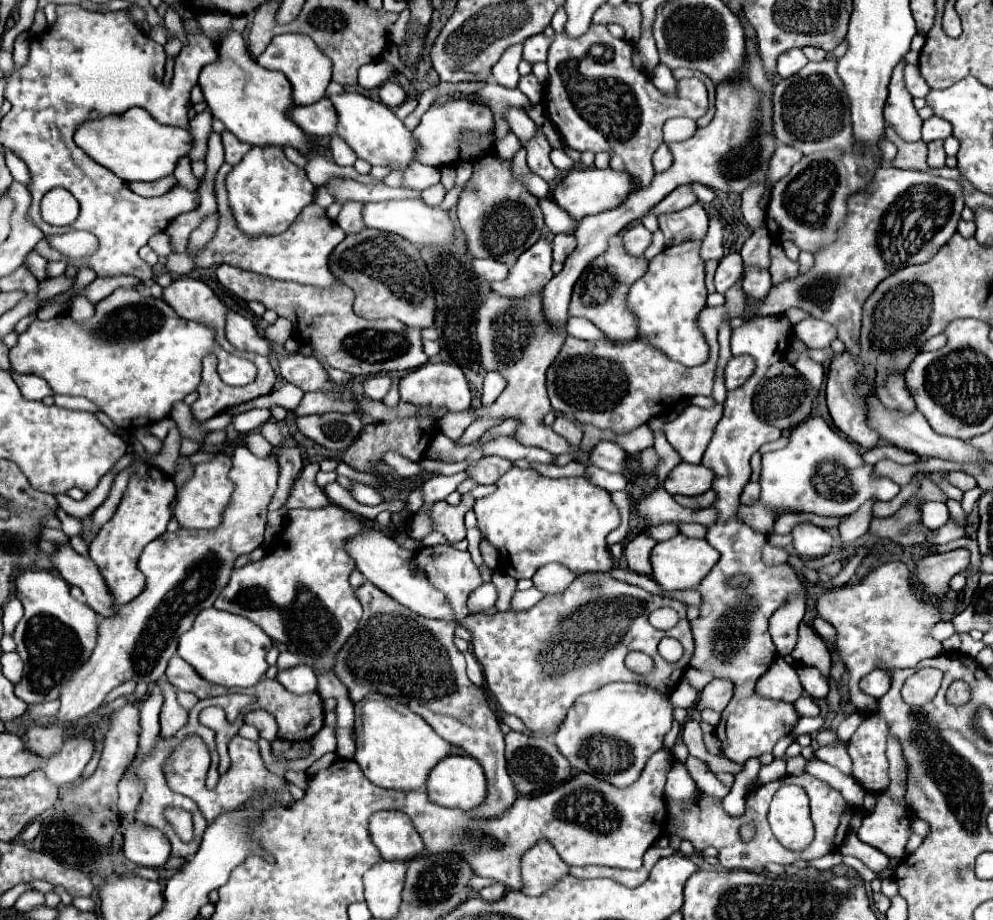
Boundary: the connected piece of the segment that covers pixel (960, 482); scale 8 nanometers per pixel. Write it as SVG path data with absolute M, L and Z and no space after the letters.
M961 470L949 472L949 474L947 474L947 482L951 482L951 484L953 484L955 488L959 488L961 492L967 492L967 490L971 490L971 488L977 486L975 478L969 476L969 474L965 474L965 472L961 472Z

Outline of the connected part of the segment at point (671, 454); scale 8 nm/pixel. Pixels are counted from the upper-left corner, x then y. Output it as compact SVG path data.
M655 432L655 452L659 456L659 462L657 462L657 478L659 478L659 486L663 482L663 478L669 474L669 470L677 464L681 464L681 456L675 452L675 448L667 442L667 438L661 434L661 432Z

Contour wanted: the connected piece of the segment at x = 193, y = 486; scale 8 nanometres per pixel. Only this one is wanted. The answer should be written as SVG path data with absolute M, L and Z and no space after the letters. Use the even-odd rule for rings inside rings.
M225 452L215 454L209 462L197 464L193 470L193 476L179 488L175 496L175 518L181 524L181 528L213 528L219 526L221 510L225 508L225 502L229 502L229 496L235 488L235 484L229 478L231 470L231 456Z

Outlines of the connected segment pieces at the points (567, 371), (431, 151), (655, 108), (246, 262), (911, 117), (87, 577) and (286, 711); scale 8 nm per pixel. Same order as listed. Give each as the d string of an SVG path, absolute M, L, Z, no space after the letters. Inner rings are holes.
M741 282L725 292L725 304L717 308L703 308L697 316L697 326L709 344L709 360L701 366L687 368L671 360L655 346L645 342L645 338L635 338L627 342L617 340L597 340L585 342L567 336L557 360L547 370L547 394L555 412L577 418L579 422L591 424L601 430L613 430L615 434L627 434L629 430L649 422L655 416L673 412L675 404L683 398L693 398L697 394L711 396L715 364L719 358L717 330L723 322L741 316Z
M449 100L443 106L431 106L421 124L413 130L413 138L417 142L417 160L427 166L453 166L459 160L459 146L463 142L463 132L473 132L479 136L491 134L495 128L493 112L487 106L473 106L469 100Z
M591 24L589 30L581 38L569 38L565 32L559 32L553 36L553 42L549 46L547 66L549 66L549 82L545 92L545 108L551 118L551 122L561 132L565 144L573 150L577 150L579 144L593 144L593 153L607 151L611 154L611 168L617 172L627 172L637 190L643 190L653 180L653 166L651 156L661 146L661 126L667 118L673 118L677 114L697 114L691 118L701 118L707 112L707 90L705 84L697 78L685 78L681 80L681 92L679 98L667 98L663 96L649 80L645 72L639 72L631 64L633 46L623 38L613 38L603 24Z
M223 164L215 176L215 196L217 201L217 211L219 213L219 224L217 232L213 234L211 242L207 246L193 250L191 258L195 262L195 268L209 268L213 264L233 264L243 270L251 270L269 278L277 280L293 280L301 284L315 284L315 286L331 286L335 284L335 278L329 274L329 254L333 246L337 246L343 238L345 232L327 218L325 210L311 202L301 210L301 214L295 218L295 222L289 226L289 230L275 234L275 236L247 236L237 228L237 222L233 220L229 198L227 198L227 188L225 188L225 176L231 172L229 164Z
M901 60L895 70L889 84L889 96L885 102L885 122L893 126L903 140L917 142L921 140L921 118L911 102L911 94L905 88L903 80L903 68L905 62Z
M67 542L57 546L57 552L51 556L53 568L65 578L65 582L79 586L85 592L85 602L97 614L111 616L115 612L113 600L109 598L109 590L105 590L105 582L93 560L89 556L77 554Z
M261 678L255 686L251 688L235 688L235 690L229 690L229 692L239 692L239 694L249 694L249 696L255 696L255 708L263 708L267 710L269 714L273 714L273 718L277 720L279 724L279 740L287 740L287 742L307 742L311 740L321 728L323 728L323 720L325 720L325 710L323 710L323 700L317 692L309 692L309 694L293 694L289 690L285 690L277 680L267 680L267 678Z

